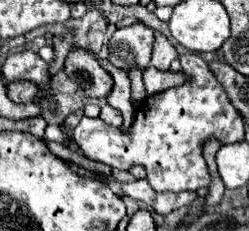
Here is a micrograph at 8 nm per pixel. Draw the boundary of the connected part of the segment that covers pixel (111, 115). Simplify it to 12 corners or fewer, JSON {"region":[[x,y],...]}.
{"region":[[109,104],[101,108],[101,120],[119,128],[121,112]]}

